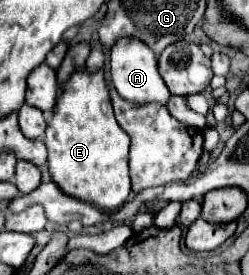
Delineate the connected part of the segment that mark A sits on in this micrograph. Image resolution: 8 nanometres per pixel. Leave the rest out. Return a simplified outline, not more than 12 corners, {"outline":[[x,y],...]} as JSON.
{"outline":[[136,37],[110,49],[110,77],[132,103],[166,103],[154,51]]}

